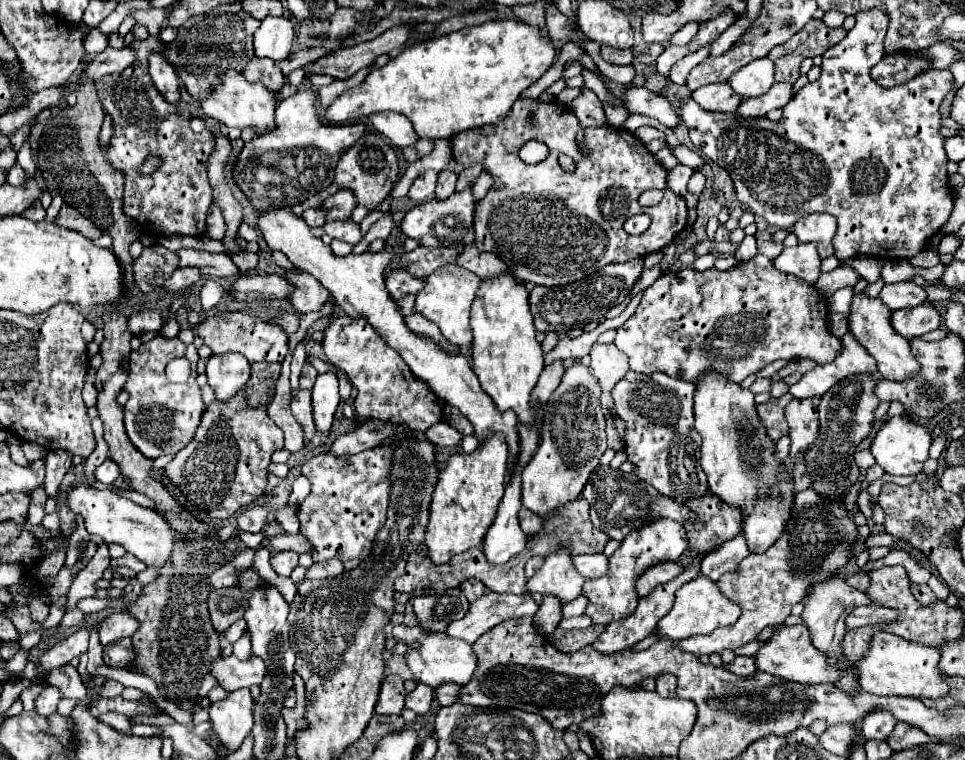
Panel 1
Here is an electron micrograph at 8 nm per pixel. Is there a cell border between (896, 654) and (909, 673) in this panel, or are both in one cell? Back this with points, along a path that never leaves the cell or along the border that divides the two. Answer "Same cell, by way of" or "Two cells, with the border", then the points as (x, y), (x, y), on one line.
Same cell, by way of (906, 664)

